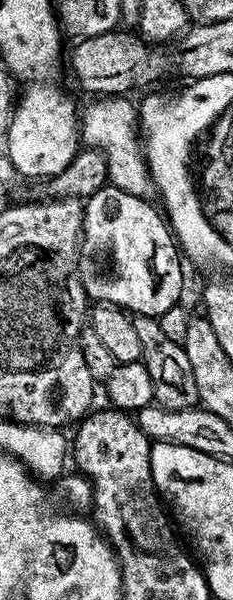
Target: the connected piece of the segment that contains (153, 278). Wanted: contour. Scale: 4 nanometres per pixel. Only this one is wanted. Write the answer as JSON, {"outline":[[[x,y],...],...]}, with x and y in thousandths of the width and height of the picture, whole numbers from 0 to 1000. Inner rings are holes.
{"outline":[[[459,307],[365,332],[352,352],[352,395],[335,420],[335,453],[373,498],[421,507],[506,510],[562,525],[631,523],[644,530],[721,520],[768,508],[781,490],[781,437],[755,398],[717,365],[639,343],[622,328],[558,325]]]}

